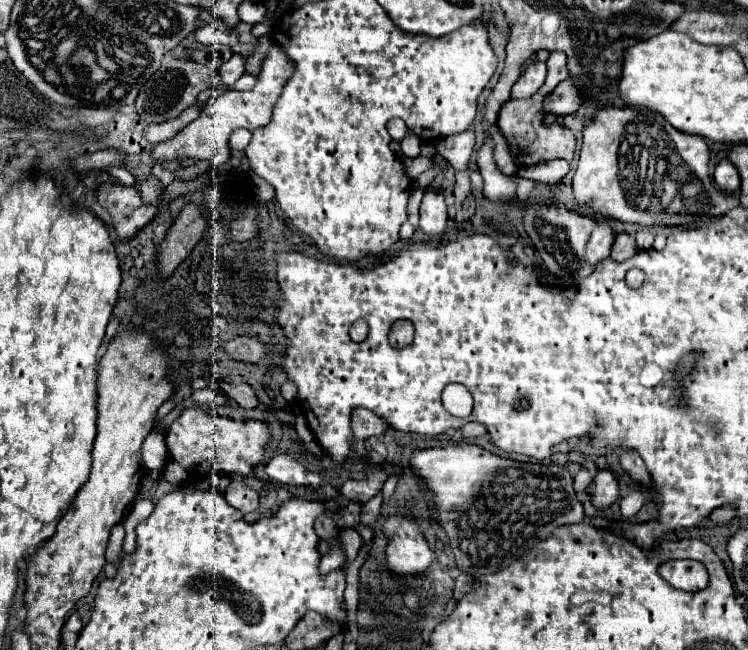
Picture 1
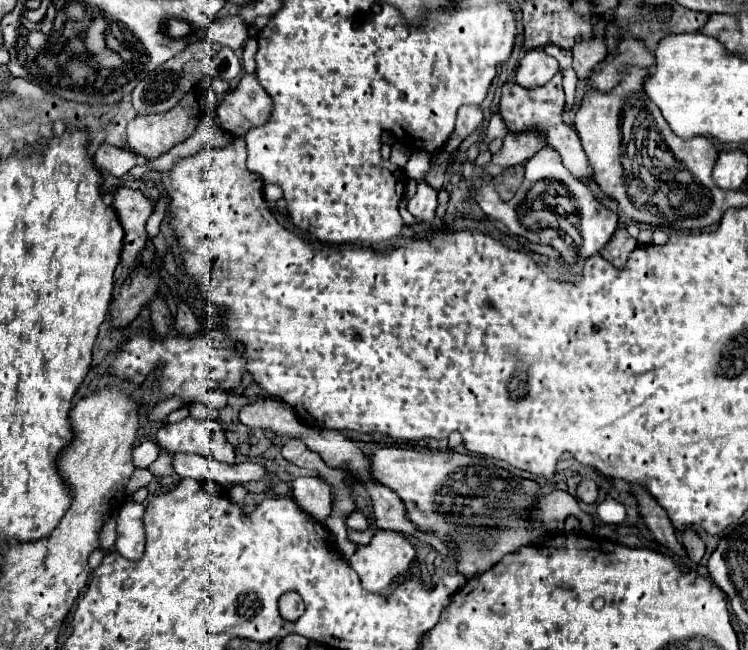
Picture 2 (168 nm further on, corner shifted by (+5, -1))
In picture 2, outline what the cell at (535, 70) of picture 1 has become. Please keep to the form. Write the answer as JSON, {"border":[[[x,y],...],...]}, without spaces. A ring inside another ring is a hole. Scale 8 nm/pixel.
{"border":[[[530,50],[522,60],[516,70],[516,82],[522,88],[538,88],[544,86],[556,72],[558,72],[558,62],[544,54],[544,50]]]}

